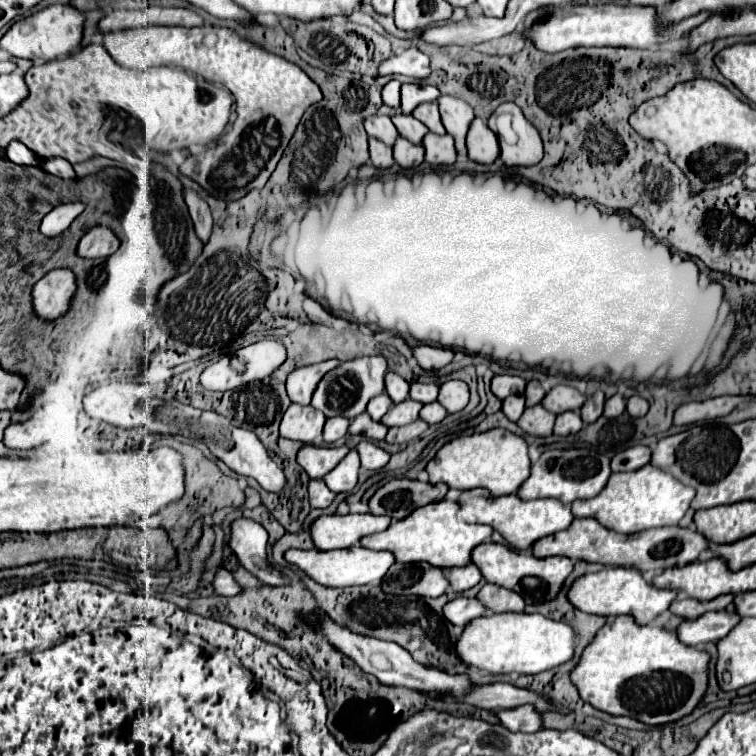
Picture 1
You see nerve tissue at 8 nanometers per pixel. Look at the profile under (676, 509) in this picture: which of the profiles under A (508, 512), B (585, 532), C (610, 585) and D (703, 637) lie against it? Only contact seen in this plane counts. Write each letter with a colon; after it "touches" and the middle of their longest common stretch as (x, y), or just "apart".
A: touches (572, 511)
B: touches (624, 533)
C: apart
D: apart

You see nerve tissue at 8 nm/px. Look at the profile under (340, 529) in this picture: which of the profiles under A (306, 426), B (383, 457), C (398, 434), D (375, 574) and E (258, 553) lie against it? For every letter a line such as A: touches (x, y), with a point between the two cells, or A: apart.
A: apart
B: apart
C: apart
D: touches (336, 548)
E: apart

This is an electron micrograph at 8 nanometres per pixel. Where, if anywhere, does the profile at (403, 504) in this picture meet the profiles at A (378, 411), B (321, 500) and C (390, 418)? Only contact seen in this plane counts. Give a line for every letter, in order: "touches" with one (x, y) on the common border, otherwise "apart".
A: apart
B: apart
C: apart

